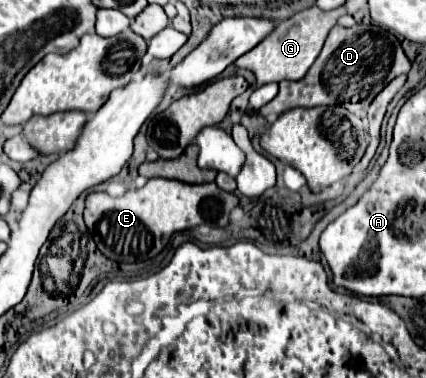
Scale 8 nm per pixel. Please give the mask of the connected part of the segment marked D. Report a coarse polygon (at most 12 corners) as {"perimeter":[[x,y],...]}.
{"perimeter":[[334,26],[260,114],[374,98],[410,70],[394,34]]}

